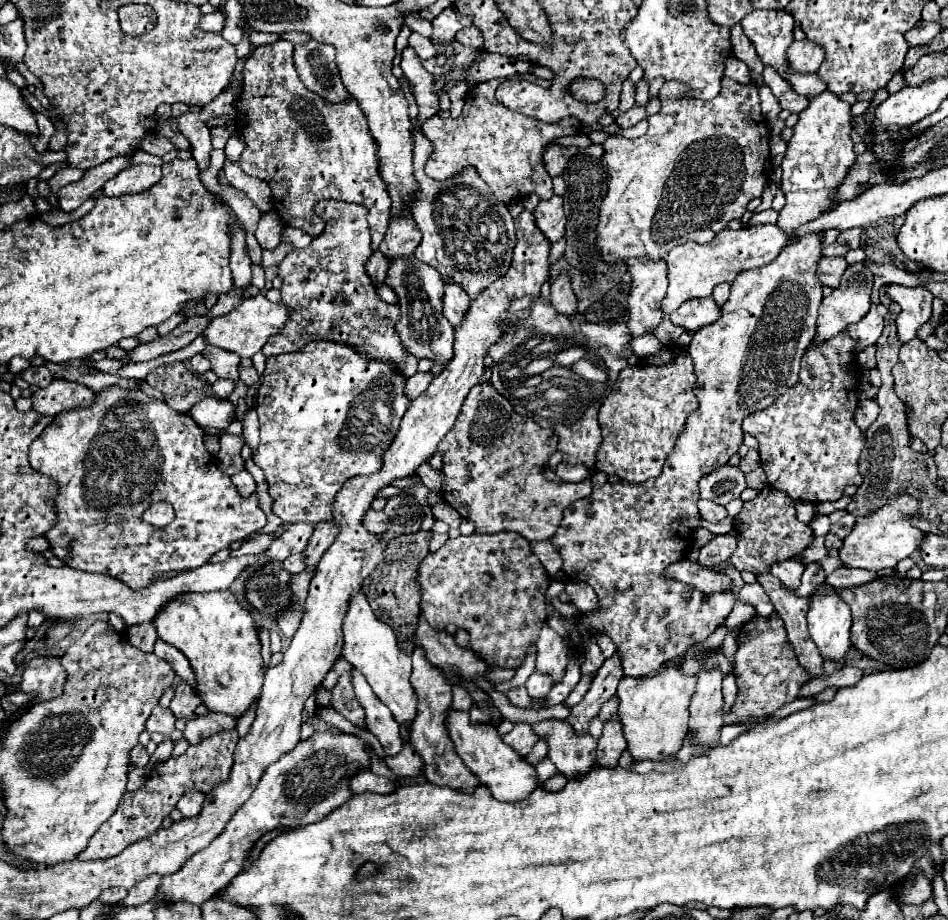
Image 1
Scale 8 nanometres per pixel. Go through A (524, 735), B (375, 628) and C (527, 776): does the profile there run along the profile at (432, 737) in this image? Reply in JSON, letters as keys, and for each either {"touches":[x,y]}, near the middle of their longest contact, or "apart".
{"A":"apart","B":{"touches":[413,689]},"C":{"touches":[456,752]}}

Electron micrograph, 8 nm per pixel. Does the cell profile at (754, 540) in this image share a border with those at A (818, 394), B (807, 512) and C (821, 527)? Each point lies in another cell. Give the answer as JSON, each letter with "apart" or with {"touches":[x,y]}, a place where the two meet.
{"A":{"touches":[783,492]},"B":{"touches":[797,517]},"C":{"touches":[811,530]}}

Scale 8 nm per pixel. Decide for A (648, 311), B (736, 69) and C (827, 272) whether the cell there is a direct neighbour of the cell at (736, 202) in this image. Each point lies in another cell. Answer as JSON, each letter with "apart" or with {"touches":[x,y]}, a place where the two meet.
{"A":{"touches":[644,257]},"B":{"touches":[736,80]},"C":"apart"}

